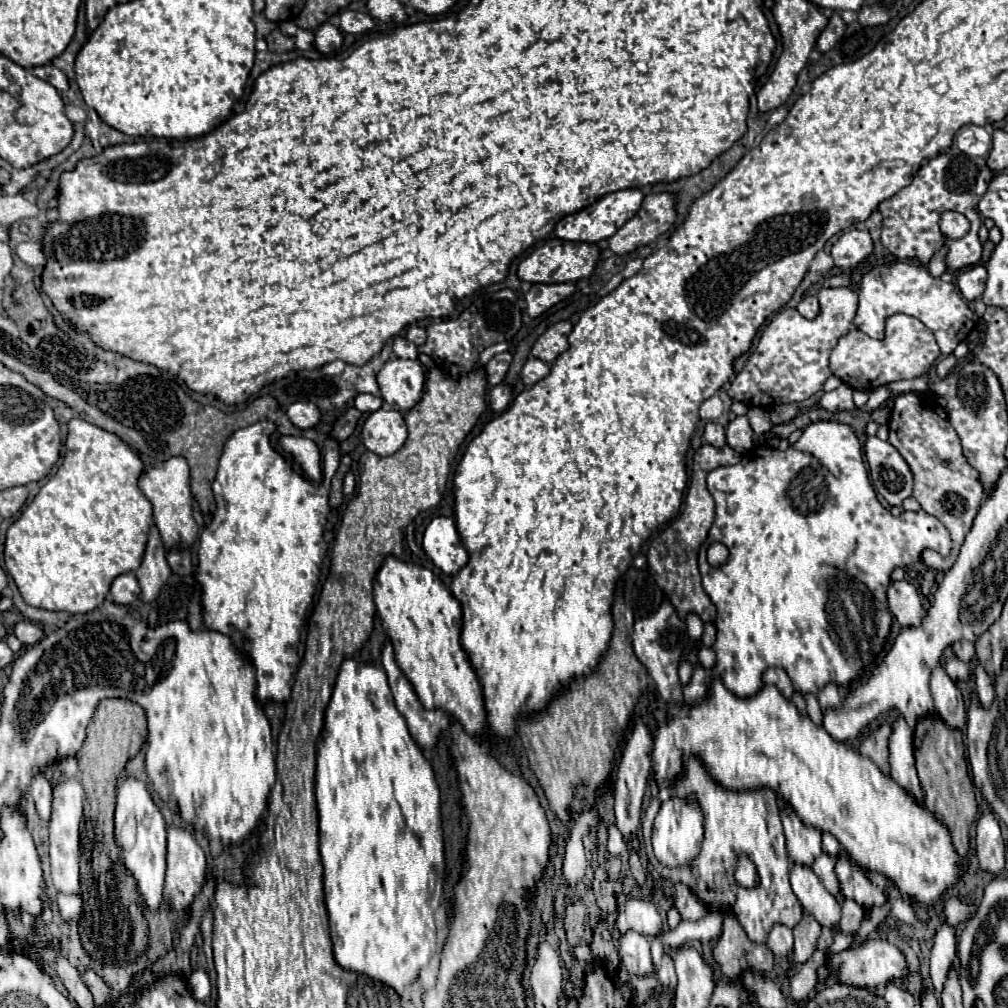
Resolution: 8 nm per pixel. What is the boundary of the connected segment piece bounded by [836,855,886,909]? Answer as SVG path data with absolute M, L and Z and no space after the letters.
M840 855L836 863L836 875L840 879L840 891L846 899L854 899L858 905L866 909L882 905L886 901L886 895L878 891L878 887L866 879L864 871L858 865L850 863L844 855Z

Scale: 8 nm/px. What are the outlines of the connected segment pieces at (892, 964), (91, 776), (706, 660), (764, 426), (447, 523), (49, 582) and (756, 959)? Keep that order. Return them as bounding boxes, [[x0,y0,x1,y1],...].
[[828,939,908,987],[76,699,146,843],[698,647,714,671],[748,407,772,435],[422,517,468,575],[4,417,154,615],[714,915,774,979]]

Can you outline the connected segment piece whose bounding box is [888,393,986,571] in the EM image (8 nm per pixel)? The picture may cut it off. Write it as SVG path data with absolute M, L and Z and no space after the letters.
M914 393L898 395L888 421L888 429L890 429L888 441L900 451L900 455L906 459L914 475L912 497L920 503L924 511L938 517L952 535L954 545L950 557L944 559L928 549L922 553L922 561L926 563L926 567L934 571L948 571L954 565L958 551L964 543L964 537L970 531L978 507L986 495L984 487L978 481L978 473L974 473L974 469L966 461L958 435L954 433L946 411L936 401Z

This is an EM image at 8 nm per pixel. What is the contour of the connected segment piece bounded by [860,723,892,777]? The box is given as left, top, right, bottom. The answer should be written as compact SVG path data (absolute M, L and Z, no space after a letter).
M884 723L876 731L872 731L860 745L860 753L868 759L872 759L884 775L890 777L890 763L888 763L888 739L892 731L890 725Z

